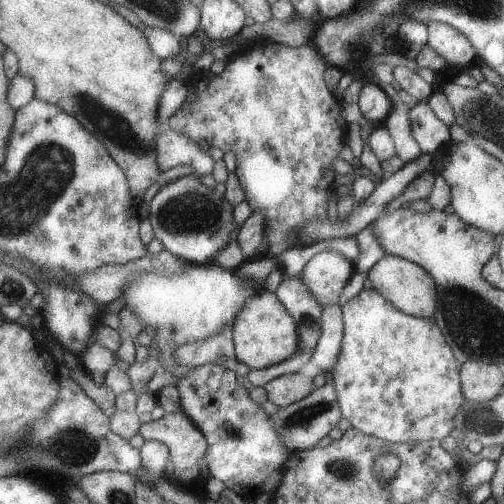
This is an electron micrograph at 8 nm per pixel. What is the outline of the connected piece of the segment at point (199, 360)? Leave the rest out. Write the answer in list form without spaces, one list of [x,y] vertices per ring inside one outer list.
[[[228,324],[222,332],[210,336],[210,338],[180,345],[176,350],[174,360],[176,360],[178,366],[220,365],[236,372],[240,379],[244,379],[250,372],[250,368],[236,357],[233,342],[233,324]]]

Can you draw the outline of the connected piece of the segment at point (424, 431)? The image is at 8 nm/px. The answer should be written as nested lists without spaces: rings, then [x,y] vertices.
[[[373,288],[368,290],[362,289],[362,292],[358,296],[354,296],[352,300],[348,300],[342,306],[342,310],[344,323],[342,352],[340,353],[340,358],[338,358],[338,364],[334,366],[333,371],[330,373],[332,380],[334,380],[334,388],[336,388],[342,417],[346,418],[351,426],[357,428],[360,432],[376,436],[390,443],[426,442],[429,440],[441,441],[446,436],[450,436],[450,433],[456,428],[454,426],[454,416],[458,414],[458,408],[462,408],[462,404],[466,402],[466,398],[461,388],[461,362],[456,360],[452,349],[448,346],[444,336],[442,336],[442,331],[438,328],[436,319],[418,318],[404,314],[404,312],[398,310],[394,304],[386,300],[380,292],[376,292]]]

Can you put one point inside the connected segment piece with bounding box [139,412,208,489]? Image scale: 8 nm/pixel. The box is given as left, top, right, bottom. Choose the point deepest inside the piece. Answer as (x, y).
(187, 445)

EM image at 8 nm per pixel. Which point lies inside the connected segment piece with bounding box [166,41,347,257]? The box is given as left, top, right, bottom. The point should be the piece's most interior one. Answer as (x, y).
(271, 107)

